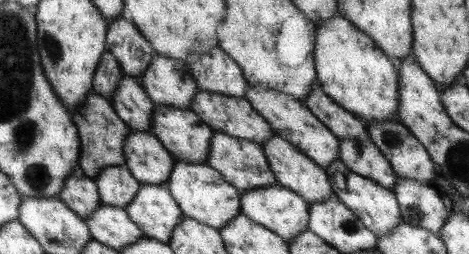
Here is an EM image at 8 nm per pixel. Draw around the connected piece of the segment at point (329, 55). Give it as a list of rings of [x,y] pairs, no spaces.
[[[333,16],[315,26],[312,58],[315,86],[332,102],[361,121],[384,122],[397,118],[398,75],[395,62],[374,45],[374,42],[345,18]]]

